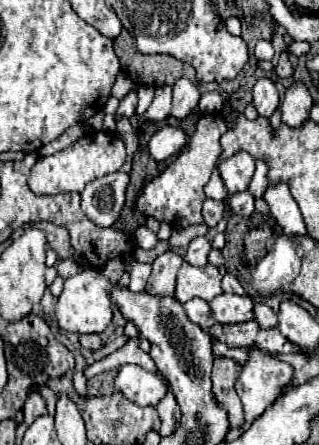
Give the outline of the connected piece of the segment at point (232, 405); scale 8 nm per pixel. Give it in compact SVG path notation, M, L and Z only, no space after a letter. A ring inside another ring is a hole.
M215 357L213 365L213 393L217 403L227 409L231 427L243 425L243 403L235 391L235 383L241 373L241 363L231 357Z

